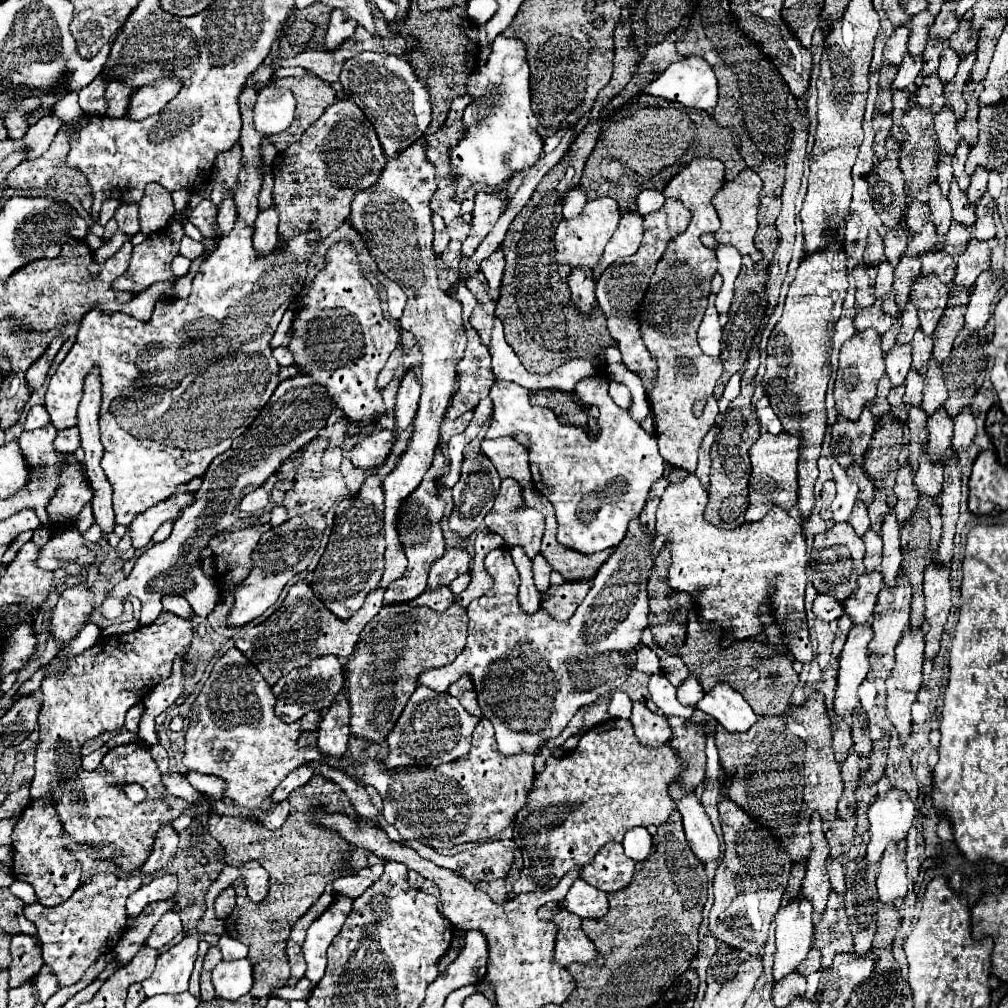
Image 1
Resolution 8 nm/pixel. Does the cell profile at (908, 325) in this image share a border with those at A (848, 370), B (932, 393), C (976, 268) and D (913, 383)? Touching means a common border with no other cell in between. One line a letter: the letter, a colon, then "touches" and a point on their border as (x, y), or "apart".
A: apart
B: apart
C: apart
D: apart

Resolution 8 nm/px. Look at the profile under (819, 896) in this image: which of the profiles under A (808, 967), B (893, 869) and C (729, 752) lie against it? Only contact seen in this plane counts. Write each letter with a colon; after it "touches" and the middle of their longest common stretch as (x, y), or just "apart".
A: apart
B: apart
C: touches (809, 829)

